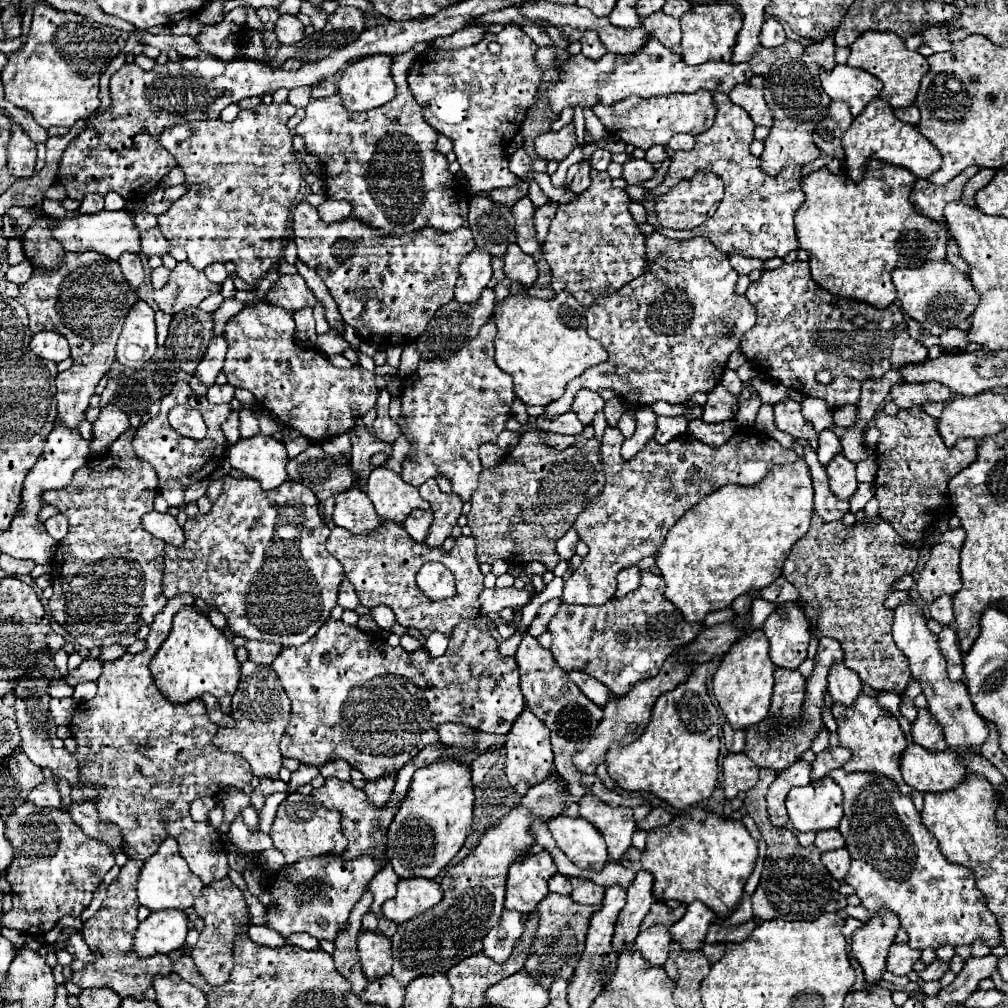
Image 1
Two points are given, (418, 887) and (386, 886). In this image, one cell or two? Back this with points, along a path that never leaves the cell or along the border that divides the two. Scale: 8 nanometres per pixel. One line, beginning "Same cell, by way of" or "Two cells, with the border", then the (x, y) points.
Two cells, with the border (380, 916), (382, 904), (384, 904), (386, 900), (391, 900), (392, 898), (396, 897), (399, 879)

